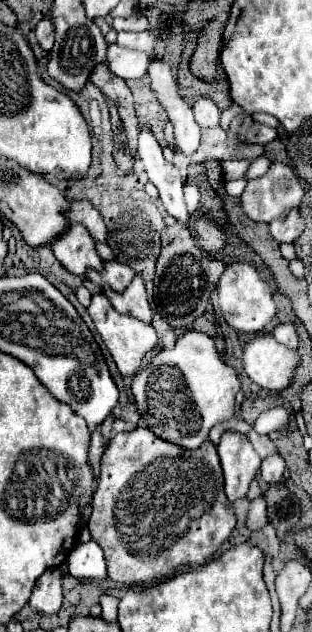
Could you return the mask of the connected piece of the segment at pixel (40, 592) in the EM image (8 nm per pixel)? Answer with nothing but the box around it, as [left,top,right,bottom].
[29,570,61,614]

